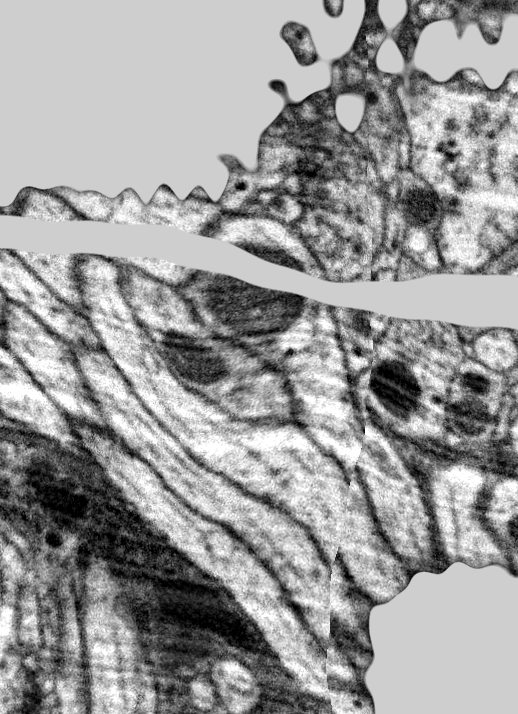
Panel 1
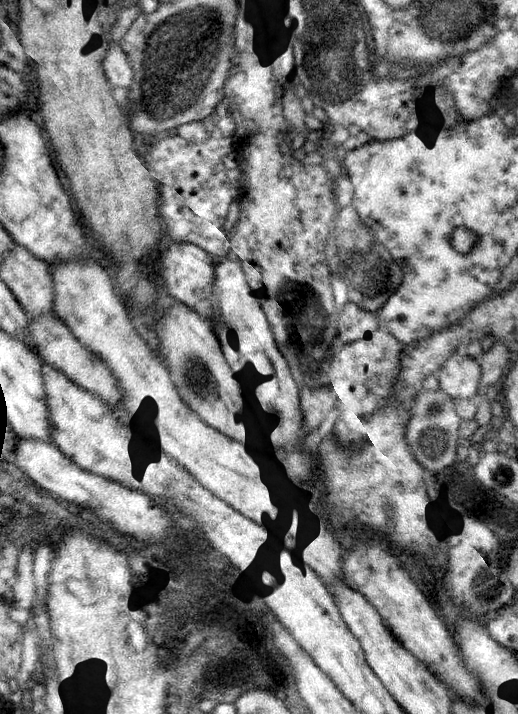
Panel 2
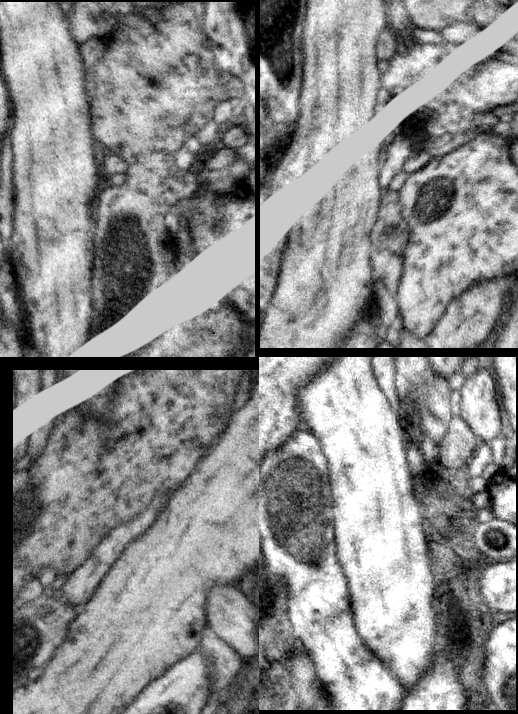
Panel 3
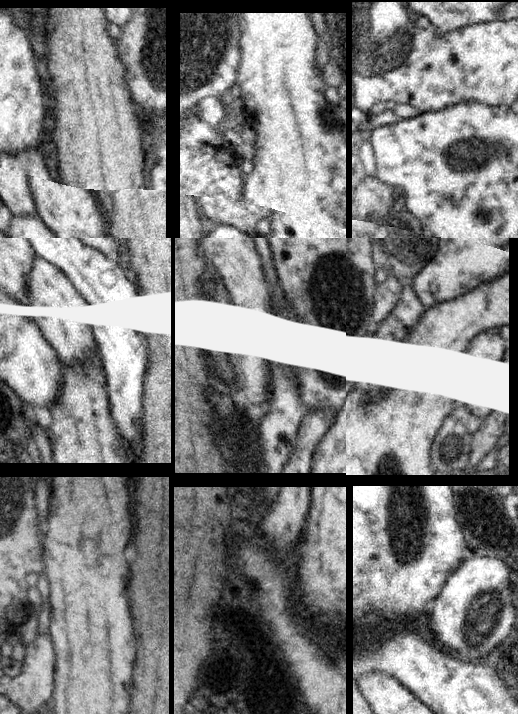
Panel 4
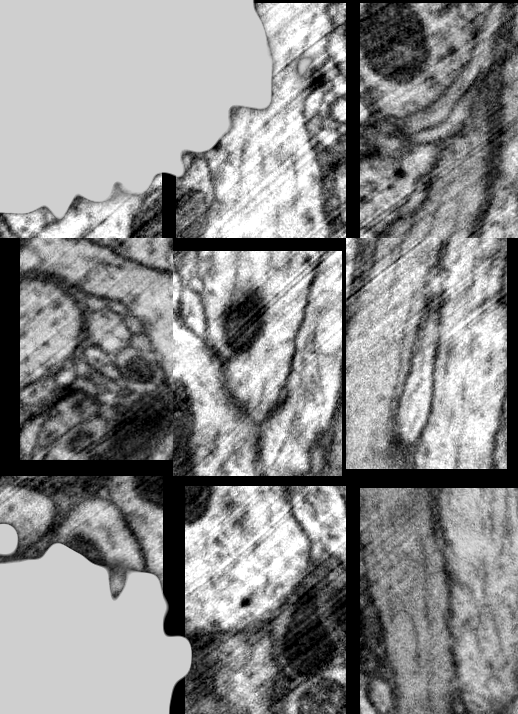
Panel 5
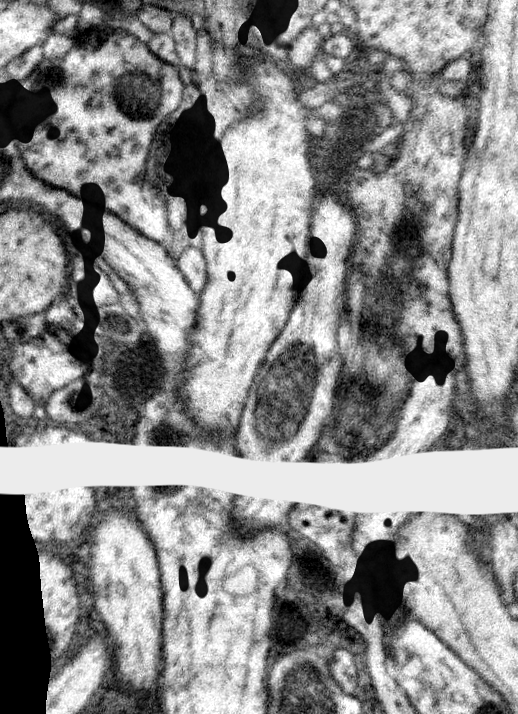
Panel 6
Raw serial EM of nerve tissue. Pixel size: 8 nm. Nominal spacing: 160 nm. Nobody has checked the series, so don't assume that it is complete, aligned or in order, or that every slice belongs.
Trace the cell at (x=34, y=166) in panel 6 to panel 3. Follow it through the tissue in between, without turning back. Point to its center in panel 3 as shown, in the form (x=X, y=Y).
(x=474, y=216)

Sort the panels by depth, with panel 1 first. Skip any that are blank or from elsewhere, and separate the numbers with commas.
1, 2, 4, 5, 6, 3

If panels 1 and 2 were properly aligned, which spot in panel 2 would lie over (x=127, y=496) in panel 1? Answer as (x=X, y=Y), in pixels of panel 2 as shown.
(x=121, y=534)

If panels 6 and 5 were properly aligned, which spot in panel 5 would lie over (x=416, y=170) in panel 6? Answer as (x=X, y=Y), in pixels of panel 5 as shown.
(x=429, y=230)

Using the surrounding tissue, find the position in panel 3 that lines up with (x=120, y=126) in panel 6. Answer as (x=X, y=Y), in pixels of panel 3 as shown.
(x=457, y=220)

